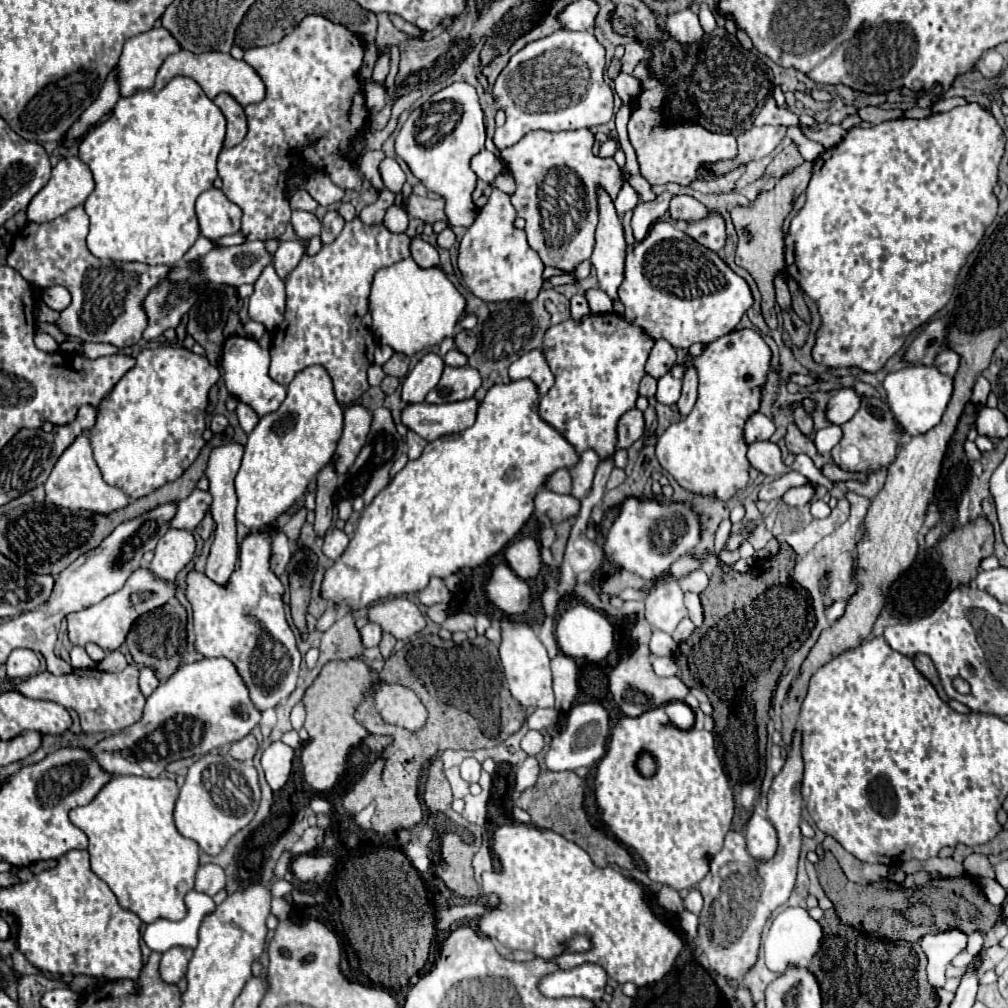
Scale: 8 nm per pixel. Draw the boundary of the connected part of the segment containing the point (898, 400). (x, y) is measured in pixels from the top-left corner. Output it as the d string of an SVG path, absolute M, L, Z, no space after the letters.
M912 364L912 366L906 366L898 372L888 374L886 380L884 380L888 406L894 412L896 422L904 428L906 436L924 434L940 422L940 418L942 418L942 414L944 414L944 410L950 402L952 388L954 388L952 376L942 374L936 366Z

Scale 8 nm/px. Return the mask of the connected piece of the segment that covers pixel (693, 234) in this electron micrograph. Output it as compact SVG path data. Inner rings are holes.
M714 212L708 218L704 218L704 220L686 224L684 232L690 238L694 238L698 244L702 244L702 246L706 246L706 248L710 248L714 252L724 248L724 242L726 242L724 220L722 220L722 216L718 216Z

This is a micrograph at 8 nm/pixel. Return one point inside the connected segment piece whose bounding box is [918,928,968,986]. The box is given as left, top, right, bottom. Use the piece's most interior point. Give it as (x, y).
(942, 947)

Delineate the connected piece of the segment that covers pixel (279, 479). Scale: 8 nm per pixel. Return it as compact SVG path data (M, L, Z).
M308 366L302 372L298 372L294 380L288 384L288 396L280 404L280 408L276 412L262 416L258 426L248 436L242 466L236 476L236 494L238 494L236 520L250 530L260 530L266 524L272 524L298 498L302 498L308 488L308 482L314 480L322 470L322 466L326 466L332 460L336 442L342 436L342 418L344 418L344 412L334 396L332 378L326 372L326 368Z

